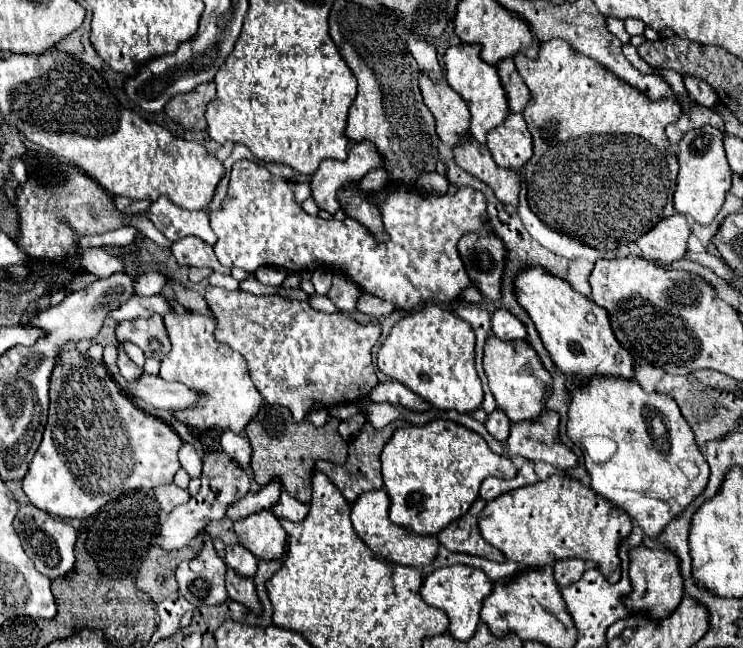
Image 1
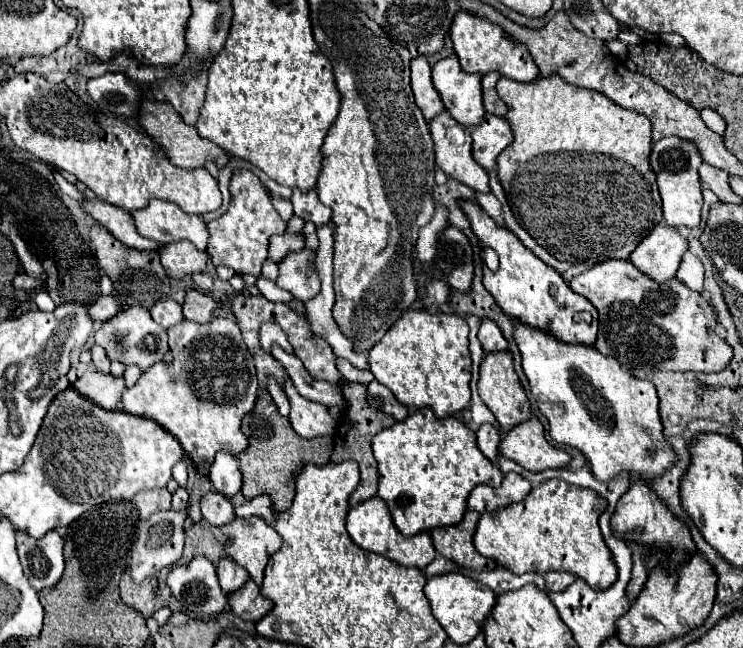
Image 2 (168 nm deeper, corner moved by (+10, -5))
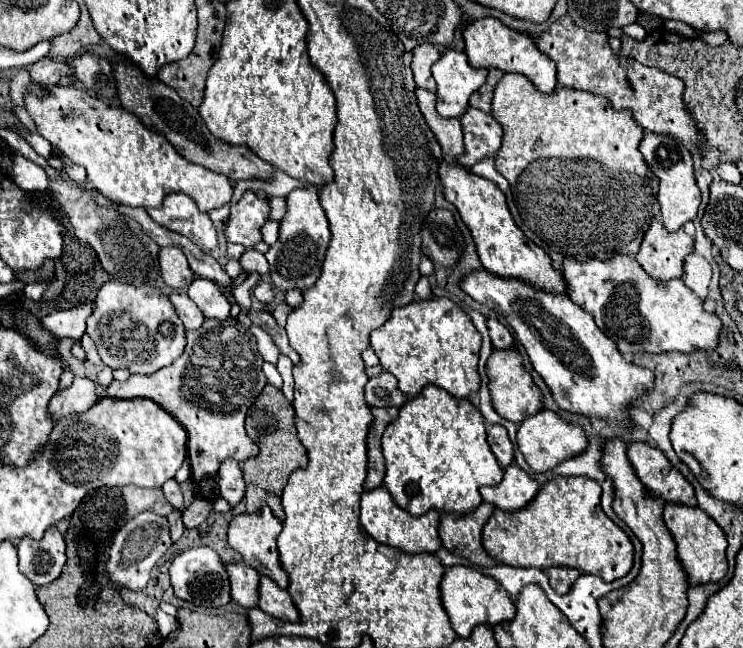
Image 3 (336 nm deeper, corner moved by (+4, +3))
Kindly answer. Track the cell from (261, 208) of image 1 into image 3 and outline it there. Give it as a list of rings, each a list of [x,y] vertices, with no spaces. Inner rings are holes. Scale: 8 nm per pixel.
[[[245,192],[241,200],[231,206],[231,214],[225,222],[225,240],[229,244],[241,244],[245,250],[253,250],[261,238],[261,226],[269,220],[269,200],[255,192]]]

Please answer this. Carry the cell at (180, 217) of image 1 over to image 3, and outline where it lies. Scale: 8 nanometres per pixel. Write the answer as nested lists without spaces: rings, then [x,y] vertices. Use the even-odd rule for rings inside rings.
[[[169,194],[161,208],[147,208],[147,214],[157,224],[187,236],[205,252],[217,246],[217,230],[213,220],[195,206],[193,198],[185,194]]]

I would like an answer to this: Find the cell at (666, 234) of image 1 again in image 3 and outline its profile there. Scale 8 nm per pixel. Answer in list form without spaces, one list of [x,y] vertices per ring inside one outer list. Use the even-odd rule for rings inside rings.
[[[655,220],[643,242],[641,242],[641,250],[637,252],[637,262],[643,266],[643,270],[651,276],[651,278],[657,278],[657,280],[673,280],[673,278],[681,278],[683,274],[683,260],[685,256],[689,256],[693,252],[693,238],[683,230],[679,228],[677,232],[669,232],[663,222]]]

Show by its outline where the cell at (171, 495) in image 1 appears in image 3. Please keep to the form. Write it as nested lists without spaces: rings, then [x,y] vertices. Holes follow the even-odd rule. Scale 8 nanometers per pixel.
[[[125,486],[123,498],[127,504],[127,514],[135,516],[139,512],[151,510],[155,514],[167,516],[171,512],[171,504],[167,502],[161,488],[139,488],[139,486]]]

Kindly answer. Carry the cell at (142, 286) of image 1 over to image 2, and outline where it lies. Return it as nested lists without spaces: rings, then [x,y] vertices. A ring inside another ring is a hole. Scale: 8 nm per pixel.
[[[117,292],[115,296],[99,296],[95,304],[91,304],[87,308],[87,314],[93,322],[105,322],[109,318],[113,318],[113,314],[117,314],[119,304],[125,302],[125,294]]]

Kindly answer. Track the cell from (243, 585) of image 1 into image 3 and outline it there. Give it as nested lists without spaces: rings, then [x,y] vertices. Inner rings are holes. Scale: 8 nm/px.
[[[261,576],[259,580],[259,608],[275,618],[281,620],[289,620],[289,622],[297,622],[299,614],[293,606],[293,600],[289,596],[287,590],[279,588],[275,582],[271,582],[271,578]]]

